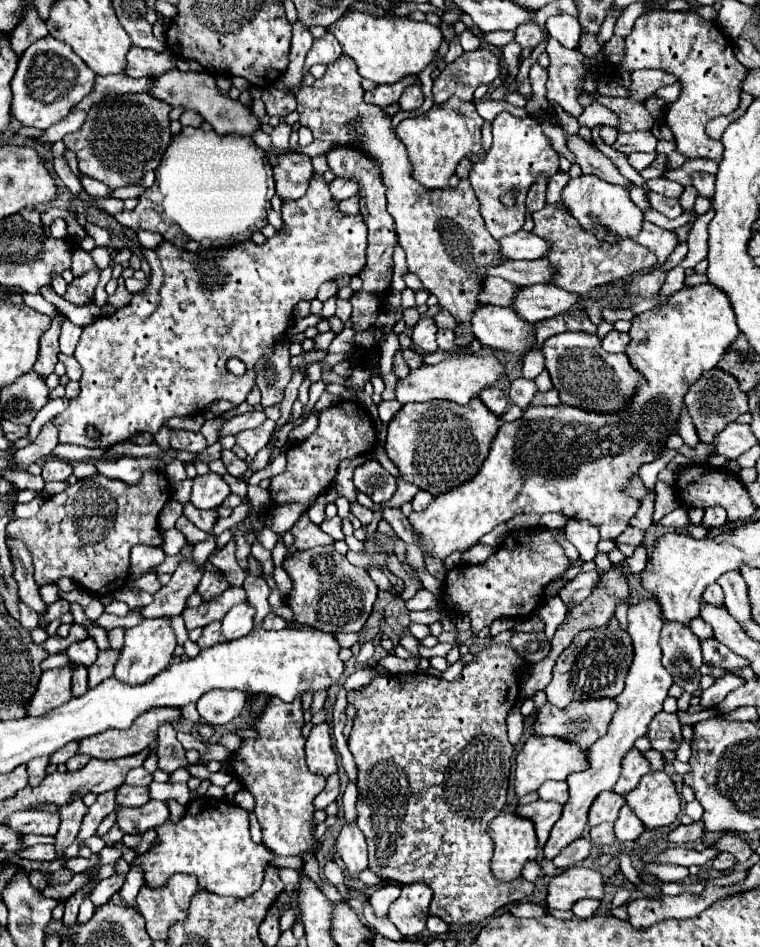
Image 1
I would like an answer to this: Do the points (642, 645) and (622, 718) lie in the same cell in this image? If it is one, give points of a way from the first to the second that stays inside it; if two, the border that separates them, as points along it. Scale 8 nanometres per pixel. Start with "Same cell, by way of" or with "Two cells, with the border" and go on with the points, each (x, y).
Same cell, by way of (630, 710)

